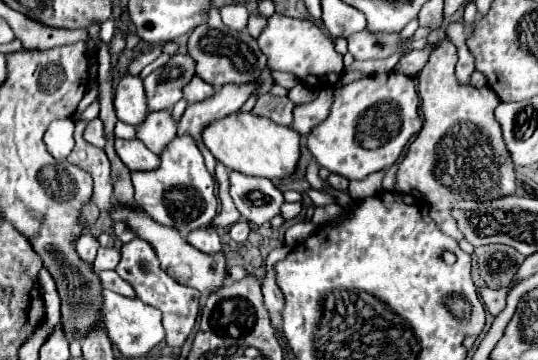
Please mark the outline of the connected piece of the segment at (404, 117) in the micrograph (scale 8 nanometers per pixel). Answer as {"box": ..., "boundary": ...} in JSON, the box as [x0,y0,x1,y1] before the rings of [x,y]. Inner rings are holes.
{"box":[308,71,422,179],"boundary":[[[394,71],[382,75],[370,75],[334,91],[334,103],[328,119],[312,129],[308,135],[308,149],[320,167],[338,173],[346,179],[364,179],[376,169],[386,169],[396,163],[406,143],[414,133],[422,129],[422,117],[418,111],[418,93],[414,79],[408,75],[396,75]],[[374,137],[380,145],[376,149],[362,147],[364,139]]]}

